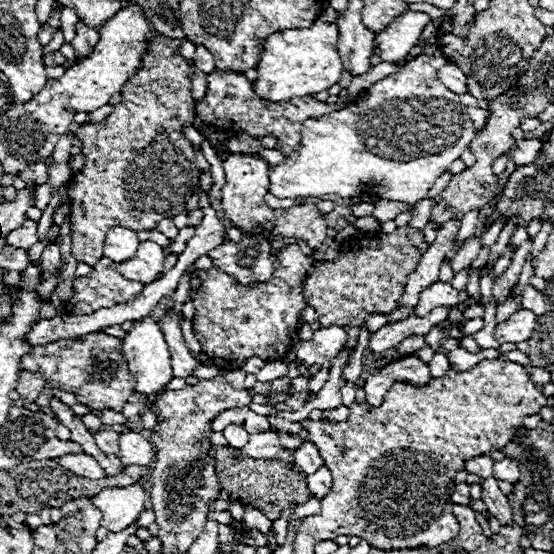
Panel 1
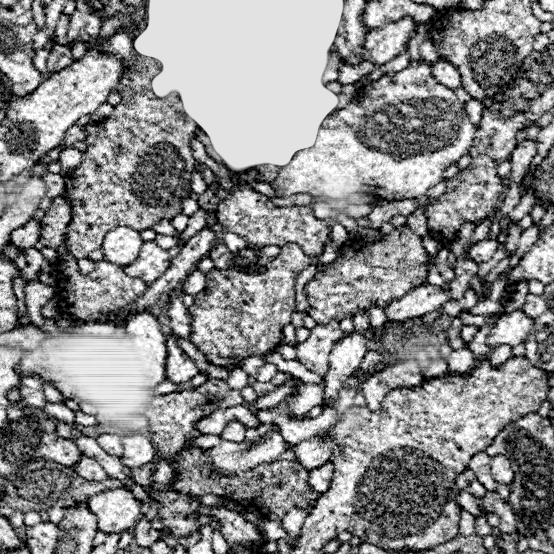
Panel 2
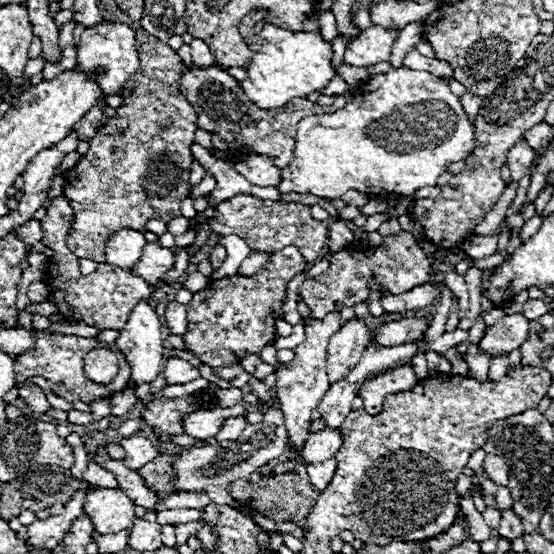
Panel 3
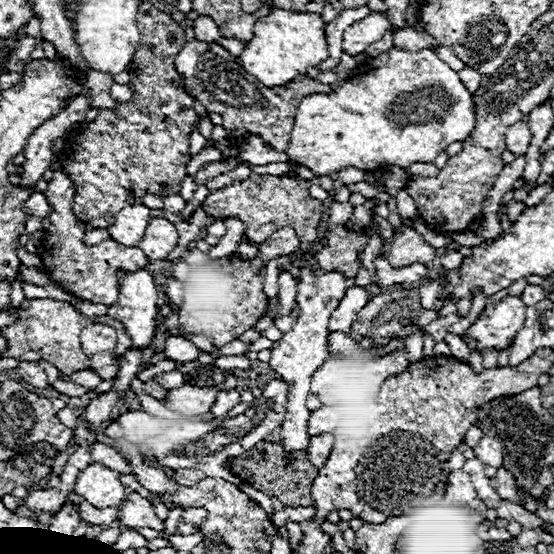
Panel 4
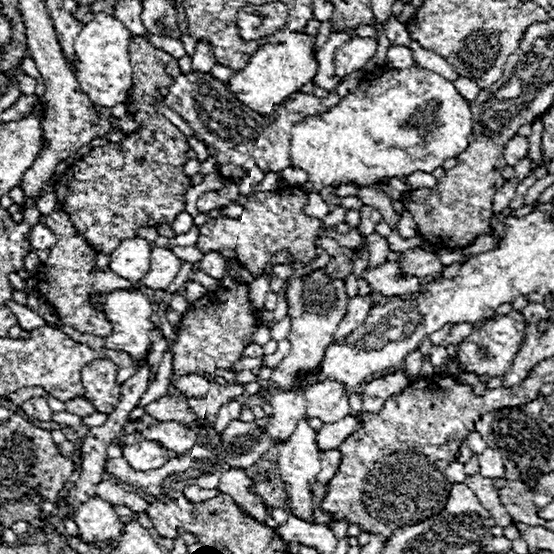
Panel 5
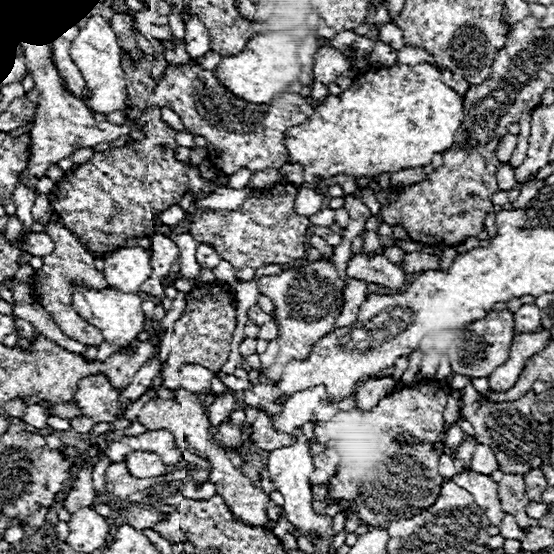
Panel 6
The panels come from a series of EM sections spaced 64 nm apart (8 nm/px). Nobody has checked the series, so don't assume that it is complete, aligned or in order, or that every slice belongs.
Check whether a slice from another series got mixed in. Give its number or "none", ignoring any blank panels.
none

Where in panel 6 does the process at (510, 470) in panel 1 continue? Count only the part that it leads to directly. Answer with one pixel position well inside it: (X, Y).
(484, 462)

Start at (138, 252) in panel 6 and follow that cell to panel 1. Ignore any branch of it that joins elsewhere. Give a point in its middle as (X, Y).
(121, 245)

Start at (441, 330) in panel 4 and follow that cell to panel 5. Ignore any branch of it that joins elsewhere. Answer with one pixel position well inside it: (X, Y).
(437, 355)

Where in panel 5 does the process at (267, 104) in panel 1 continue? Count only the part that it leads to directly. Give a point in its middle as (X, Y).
(249, 141)

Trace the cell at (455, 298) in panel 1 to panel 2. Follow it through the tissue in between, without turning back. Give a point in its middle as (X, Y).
(426, 299)

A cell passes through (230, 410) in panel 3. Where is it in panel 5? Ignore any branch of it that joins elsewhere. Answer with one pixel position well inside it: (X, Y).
(181, 439)

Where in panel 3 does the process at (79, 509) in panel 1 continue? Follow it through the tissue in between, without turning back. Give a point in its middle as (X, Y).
(71, 553)

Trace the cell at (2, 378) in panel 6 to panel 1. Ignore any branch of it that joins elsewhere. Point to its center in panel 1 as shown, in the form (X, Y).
(93, 369)

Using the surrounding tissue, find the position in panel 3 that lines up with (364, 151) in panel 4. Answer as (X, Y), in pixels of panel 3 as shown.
(363, 173)

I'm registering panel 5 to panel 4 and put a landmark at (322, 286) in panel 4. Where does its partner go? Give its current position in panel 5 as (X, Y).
(324, 302)

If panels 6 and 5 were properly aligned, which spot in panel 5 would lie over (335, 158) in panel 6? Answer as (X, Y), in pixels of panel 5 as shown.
(343, 159)

